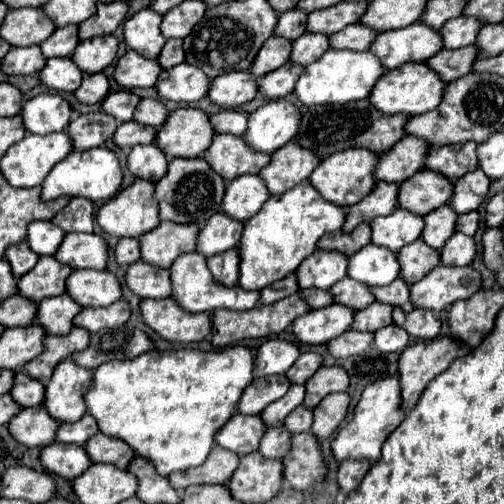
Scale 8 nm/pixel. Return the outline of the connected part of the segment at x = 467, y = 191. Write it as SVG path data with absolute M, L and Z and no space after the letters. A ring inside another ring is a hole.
M482 170L468 172L466 176L462 176L454 182L448 206L452 206L456 214L476 210L488 194L488 184L490 184L490 180Z

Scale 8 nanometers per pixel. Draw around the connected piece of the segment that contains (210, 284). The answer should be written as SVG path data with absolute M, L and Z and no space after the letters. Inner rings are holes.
M190 252L190 254L182 254L178 256L178 260L174 260L174 264L170 266L170 282L172 282L172 298L174 302L186 310L186 312L214 312L218 308L228 308L228 310L250 310L256 306L258 302L258 292L246 292L238 286L234 288L226 288L222 284L216 284L210 276L210 270L206 266L206 258L200 256L198 252Z

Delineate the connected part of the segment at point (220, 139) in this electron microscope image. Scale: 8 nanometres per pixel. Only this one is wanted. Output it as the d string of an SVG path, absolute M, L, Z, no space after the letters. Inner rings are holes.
M216 134L210 148L202 156L226 182L236 176L258 174L270 162L268 154L254 152L242 138L232 134Z

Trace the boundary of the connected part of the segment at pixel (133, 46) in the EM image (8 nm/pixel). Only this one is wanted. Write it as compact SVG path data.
M144 8L140 12L136 12L134 16L130 16L126 22L124 22L124 42L130 50L136 50L140 56L146 56L146 58L156 58L164 46L164 36L160 34L160 22L162 22L162 16Z

